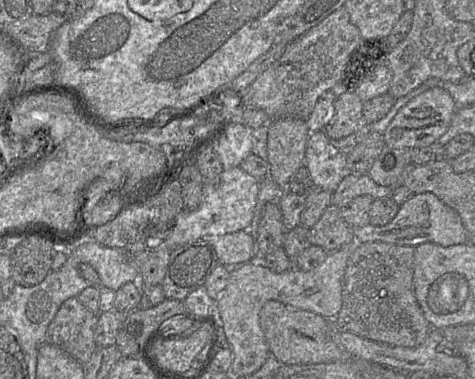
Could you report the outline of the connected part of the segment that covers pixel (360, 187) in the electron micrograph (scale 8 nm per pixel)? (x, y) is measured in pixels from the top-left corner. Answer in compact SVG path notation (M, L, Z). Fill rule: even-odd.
M347 173L335 191L333 191L331 204L341 207L352 198L367 195L373 199L390 196L393 188L381 186L374 182L368 174Z

